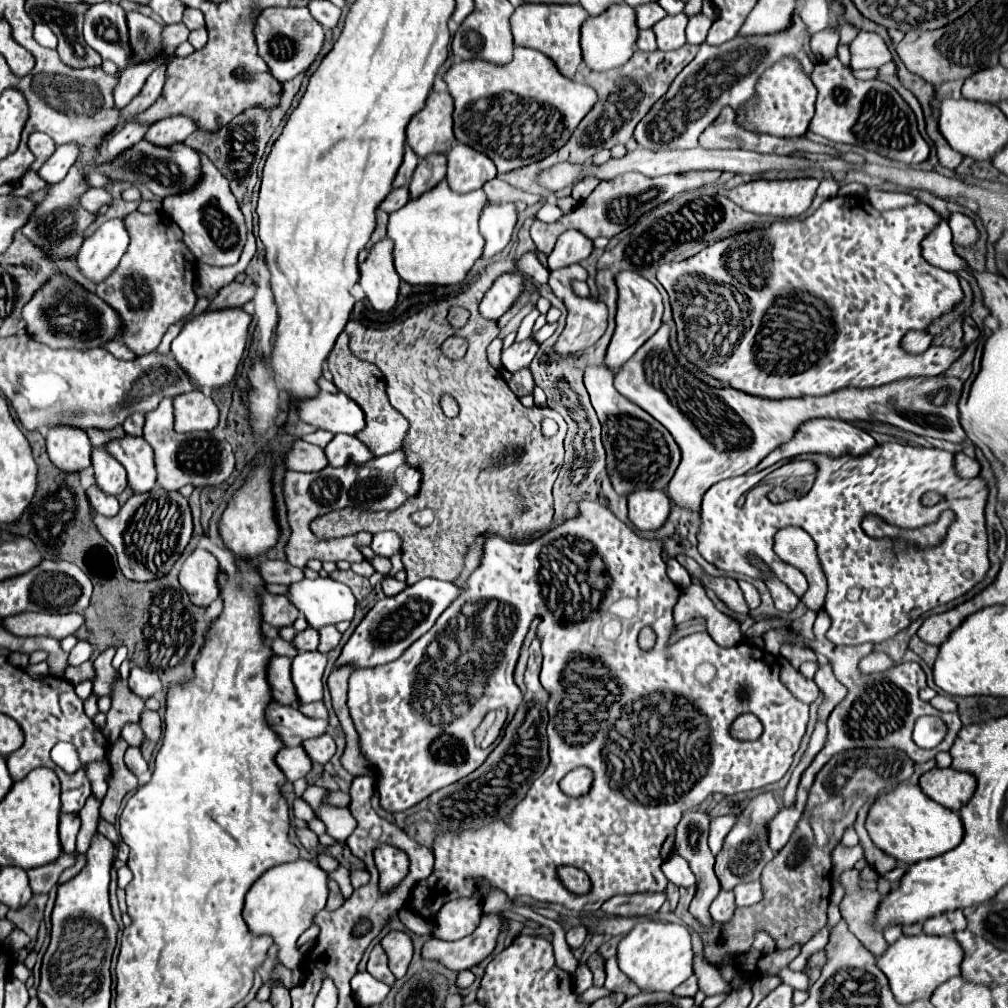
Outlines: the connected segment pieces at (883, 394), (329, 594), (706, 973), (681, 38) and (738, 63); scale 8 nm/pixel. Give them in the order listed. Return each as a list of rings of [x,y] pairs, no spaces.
[[[662,324],[660,330],[646,340],[638,352],[614,374],[616,390],[630,402],[644,408],[656,418],[676,440],[682,452],[680,466],[676,468],[668,494],[684,508],[698,512],[704,492],[724,480],[750,472],[774,448],[794,436],[794,428],[810,418],[842,418],[842,420],[876,420],[886,422],[918,436],[938,438],[952,444],[966,440],[958,422],[958,398],[962,380],[948,376],[916,376],[896,380],[878,388],[846,388],[826,396],[810,398],[784,398],[768,400],[748,396],[734,388],[712,388],[682,368],[670,348],[670,326]]]
[[[302,578],[288,586],[286,596],[304,614],[310,628],[322,628],[354,618],[356,600],[352,590],[332,578]]]
[[[696,958],[694,960],[694,972],[698,976],[700,992],[704,992],[706,996],[730,992],[730,986],[722,980],[718,968],[714,964],[710,964],[706,958]]]
[[[676,14],[676,16],[666,16],[662,18],[658,24],[654,24],[652,32],[656,34],[656,44],[660,50],[678,50],[680,46],[684,46],[688,18],[686,14]]]
[[[798,10],[792,16],[792,22],[788,28],[774,32],[774,34],[764,34],[764,36],[736,36],[730,42],[724,42],[720,46],[708,46],[706,42],[700,44],[700,50],[696,58],[674,78],[670,84],[668,92],[650,108],[650,112],[640,120],[640,124],[634,130],[634,138],[642,148],[658,150],[658,148],[696,148],[698,146],[698,136],[718,118],[720,110],[724,106],[730,106],[734,112],[742,110],[754,96],[756,96],[756,82],[762,76],[764,70],[772,68],[778,60],[782,58],[794,58],[800,62],[802,70],[810,76],[814,66],[816,66],[816,56],[810,50],[810,38],[812,34],[808,32],[806,24],[798,16]]]

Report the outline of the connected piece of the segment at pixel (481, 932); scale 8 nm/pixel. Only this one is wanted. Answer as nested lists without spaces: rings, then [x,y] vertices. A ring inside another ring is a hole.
[[[482,912],[480,924],[474,930],[474,934],[454,942],[430,938],[420,952],[424,960],[438,962],[452,972],[462,972],[474,968],[492,954],[500,932],[502,932],[500,912]]]

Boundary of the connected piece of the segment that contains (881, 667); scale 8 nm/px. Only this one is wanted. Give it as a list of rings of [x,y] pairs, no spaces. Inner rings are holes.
[[[872,652],[860,664],[862,672],[884,672],[884,670],[888,670],[892,666],[894,666],[892,658],[888,654],[884,654],[884,652]]]

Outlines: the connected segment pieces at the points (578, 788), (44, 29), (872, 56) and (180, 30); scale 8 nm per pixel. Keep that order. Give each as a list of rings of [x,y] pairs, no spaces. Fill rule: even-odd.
[[[576,768],[562,780],[562,790],[568,796],[582,796],[586,790],[590,790],[592,784],[592,772],[588,768]]]
[[[36,24],[34,26],[34,40],[40,46],[46,46],[46,48],[56,48],[58,46],[58,38],[54,36],[54,32],[46,24]]]
[[[858,32],[854,42],[850,44],[850,68],[880,68],[892,60],[892,54],[884,40],[874,32]]]
[[[180,22],[180,24],[166,24],[164,26],[164,50],[162,56],[172,58],[174,56],[174,48],[178,48],[178,44],[188,40],[190,30]]]

